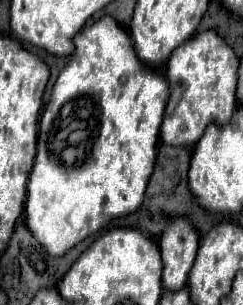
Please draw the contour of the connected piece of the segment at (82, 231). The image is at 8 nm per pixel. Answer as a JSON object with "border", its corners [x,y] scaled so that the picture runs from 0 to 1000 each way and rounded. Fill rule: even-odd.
{"border":[[[428,52],[403,72],[387,72],[379,85],[337,92],[313,118],[305,118],[305,144],[313,144],[313,177],[305,190],[272,210],[272,223],[247,236],[222,289],[214,289],[214,315],[198,348],[173,367],[165,387],[165,420],[156,420],[156,498],[148,498],[148,525],[115,584],[115,643],[107,643],[107,741],[123,748],[123,761],[140,767],[140,780],[198,820],[198,833],[214,839],[263,839],[305,800],[337,793],[346,780],[379,774],[387,761],[403,761],[420,741],[436,741],[461,715],[486,708],[519,708],[543,702],[593,656],[593,630],[617,590],[617,570],[634,557],[634,525],[642,525],[642,472],[650,472],[650,413],[667,407],[667,374],[700,315],[700,275],[683,269],[675,249],[658,249],[634,230],[601,230],[543,157],[535,118],[486,85],[486,72],[461,52]]]}

